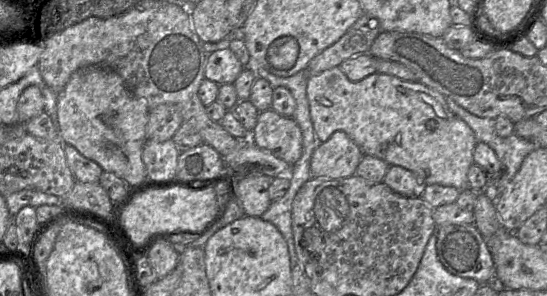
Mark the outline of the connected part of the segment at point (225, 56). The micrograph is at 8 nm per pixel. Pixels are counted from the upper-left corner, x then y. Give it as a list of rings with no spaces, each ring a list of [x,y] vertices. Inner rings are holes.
[[[230,48],[213,51],[207,58],[204,77],[218,85],[234,84],[245,67]]]

